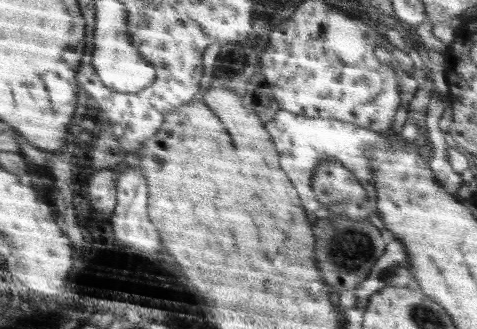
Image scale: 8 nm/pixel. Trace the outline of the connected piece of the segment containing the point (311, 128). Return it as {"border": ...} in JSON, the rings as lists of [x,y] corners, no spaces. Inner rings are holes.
{"border":[[[278,110],[274,119],[266,122],[266,130],[272,136],[274,146],[277,146],[278,154],[281,154],[281,166],[286,166],[286,174],[294,178],[294,186],[298,186],[298,194],[302,194],[302,202],[306,202],[306,210],[310,210],[318,218],[330,218],[334,214],[348,216],[354,222],[366,220],[370,214],[378,214],[376,202],[376,188],[374,188],[372,169],[370,169],[370,157],[366,155],[368,148],[374,146],[388,146],[392,138],[381,135],[377,131],[362,128],[341,120],[325,118],[306,118],[305,115],[294,114],[293,111]],[[326,157],[338,159],[345,167],[353,171],[354,176],[366,189],[368,200],[361,202],[342,202],[334,206],[322,206],[314,200],[312,194],[312,171],[326,160]]]}

